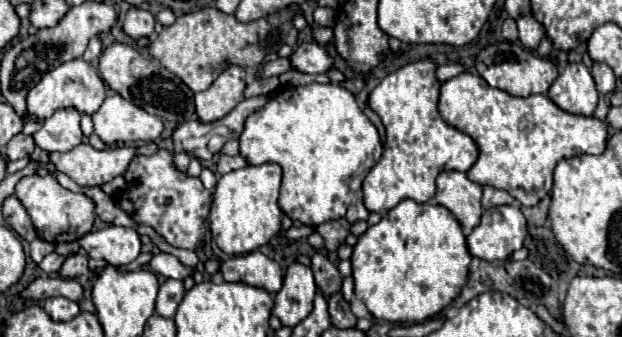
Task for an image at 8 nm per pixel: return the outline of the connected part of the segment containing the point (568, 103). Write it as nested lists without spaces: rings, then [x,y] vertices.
[[[584,63],[568,65],[550,85],[548,97],[564,111],[592,115],[598,105],[598,91],[590,69]]]

